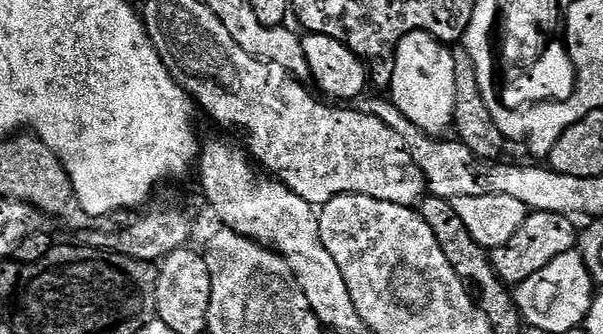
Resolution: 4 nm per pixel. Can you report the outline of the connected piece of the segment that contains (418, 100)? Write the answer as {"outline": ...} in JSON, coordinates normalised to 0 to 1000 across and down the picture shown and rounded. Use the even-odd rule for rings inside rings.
{"outline":[[[685,93],[668,108],[652,156],[642,272],[662,338],[668,338],[682,374],[706,404],[736,407],[751,377],[755,338],[755,183],[750,150],[705,93]]]}

